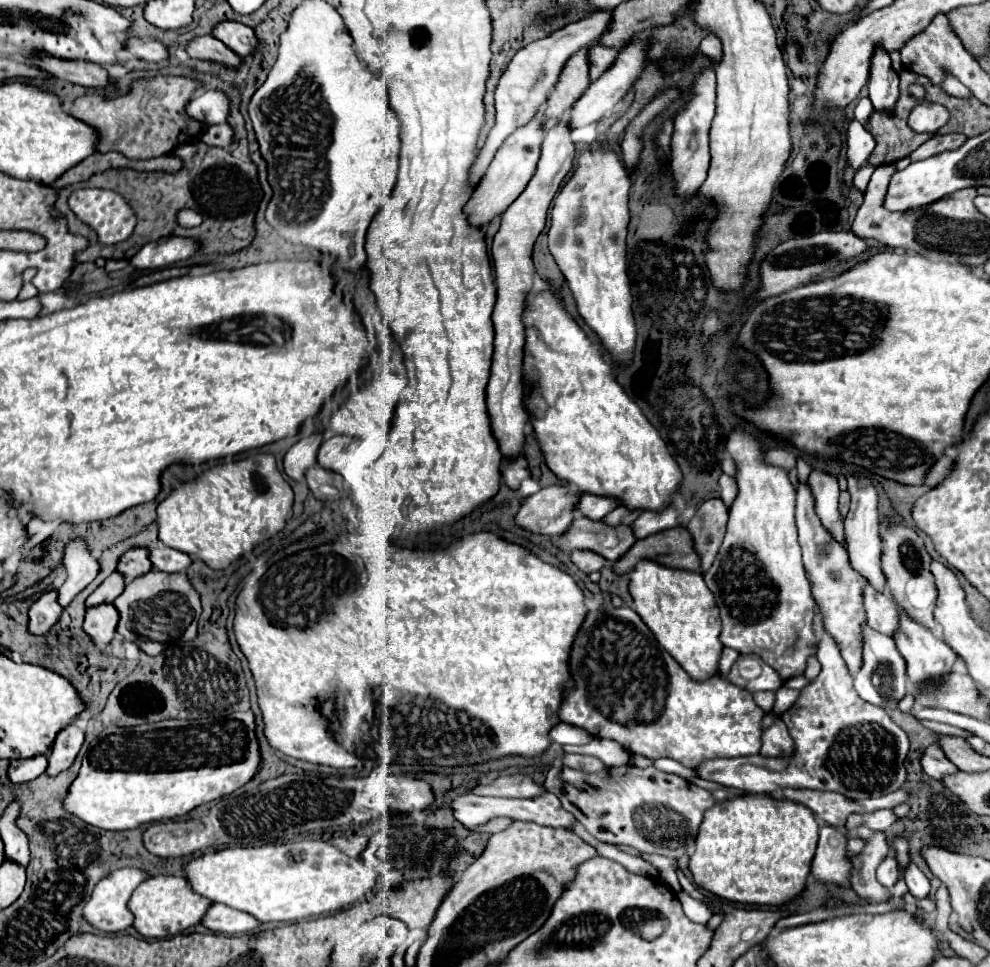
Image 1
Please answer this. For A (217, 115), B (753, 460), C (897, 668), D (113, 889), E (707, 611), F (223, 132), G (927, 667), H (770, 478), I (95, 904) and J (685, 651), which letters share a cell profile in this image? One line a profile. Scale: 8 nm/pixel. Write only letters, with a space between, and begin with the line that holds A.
A
B H
C
D I
E J
F
G

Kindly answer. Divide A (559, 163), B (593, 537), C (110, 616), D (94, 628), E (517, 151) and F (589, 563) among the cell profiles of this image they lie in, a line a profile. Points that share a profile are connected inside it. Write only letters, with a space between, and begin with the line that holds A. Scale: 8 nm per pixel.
A
B
C D
E
F

